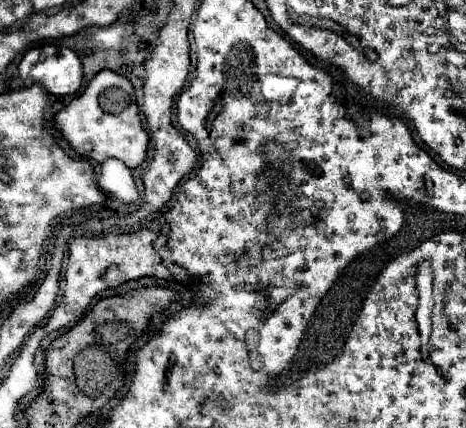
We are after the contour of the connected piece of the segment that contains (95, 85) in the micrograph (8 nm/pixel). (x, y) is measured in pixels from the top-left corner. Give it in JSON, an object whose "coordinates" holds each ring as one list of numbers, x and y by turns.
{"coordinates":[[99,71,89,81,85,91,55,115,55,129,73,147,73,151,77,151,77,155,97,163,115,157,121,159,129,169,135,169,143,163,147,153,149,135,141,127,135,89,115,71]]}

